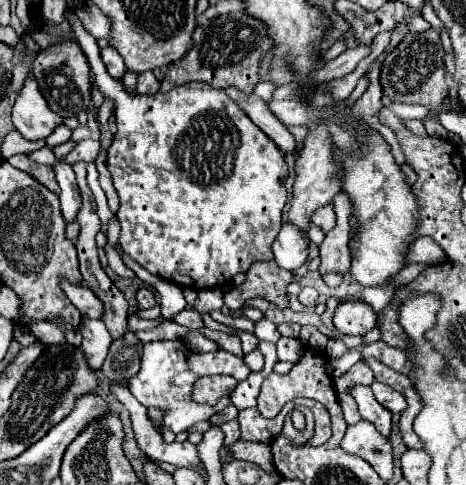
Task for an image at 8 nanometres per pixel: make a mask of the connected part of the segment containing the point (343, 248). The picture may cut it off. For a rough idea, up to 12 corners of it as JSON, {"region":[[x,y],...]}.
{"region":[[345,191],[333,199],[337,225],[323,243],[319,271],[347,273],[351,199]]}

